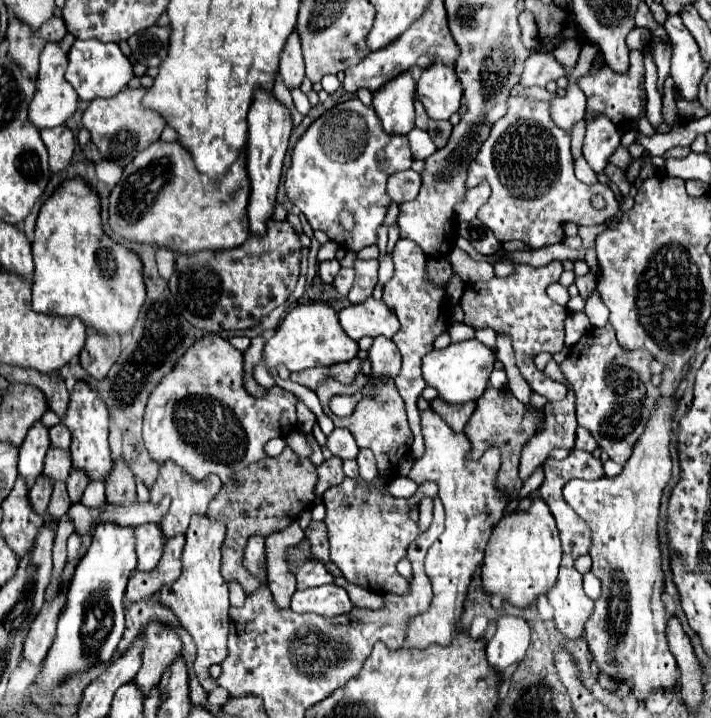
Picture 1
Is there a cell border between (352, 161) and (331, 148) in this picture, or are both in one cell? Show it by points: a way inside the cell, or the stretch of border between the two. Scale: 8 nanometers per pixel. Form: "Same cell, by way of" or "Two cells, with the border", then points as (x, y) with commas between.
Same cell, by way of (347, 153)

